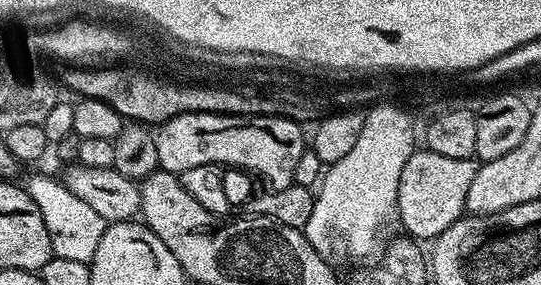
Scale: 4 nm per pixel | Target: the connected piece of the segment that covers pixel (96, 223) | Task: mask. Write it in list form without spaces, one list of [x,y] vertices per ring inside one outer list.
[[[31,177],[25,181],[27,193],[37,203],[41,211],[41,219],[45,219],[45,227],[49,227],[51,252],[61,259],[77,259],[90,263],[97,251],[97,243],[101,243],[101,235],[105,222],[85,199],[79,199],[69,191],[69,187],[62,180],[51,177]]]

